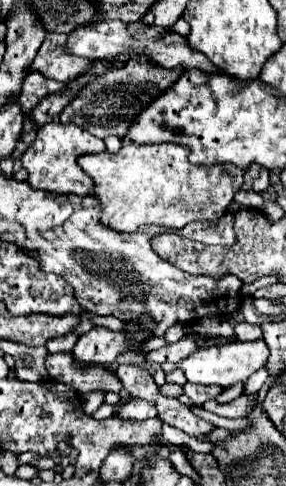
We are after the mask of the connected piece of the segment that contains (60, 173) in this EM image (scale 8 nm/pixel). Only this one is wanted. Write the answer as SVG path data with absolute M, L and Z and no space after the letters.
M51 121L47 125L41 125L37 131L37 139L33 145L27 147L27 151L21 155L21 163L27 169L27 183L33 189L41 191L53 191L57 195L91 195L91 177L77 165L77 157L83 153L99 153L105 151L103 139L97 139L87 129L81 129L75 123L59 123Z

